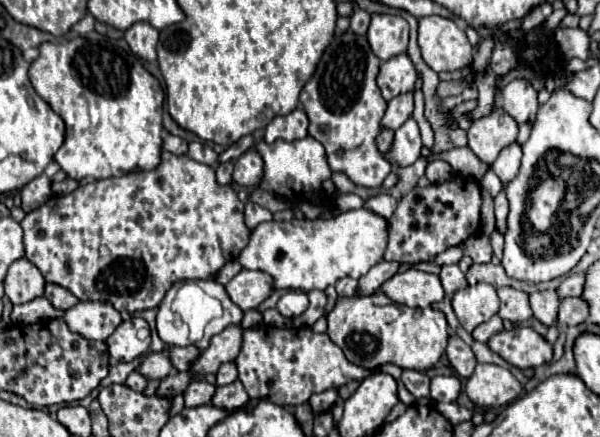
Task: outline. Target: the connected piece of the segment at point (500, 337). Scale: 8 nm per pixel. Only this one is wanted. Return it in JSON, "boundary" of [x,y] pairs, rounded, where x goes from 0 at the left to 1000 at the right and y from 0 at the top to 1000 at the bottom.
{"boundary":[[[858,751],[825,764],[812,792],[858,842],[898,842],[922,819],[922,787],[915,787],[888,751]]]}

